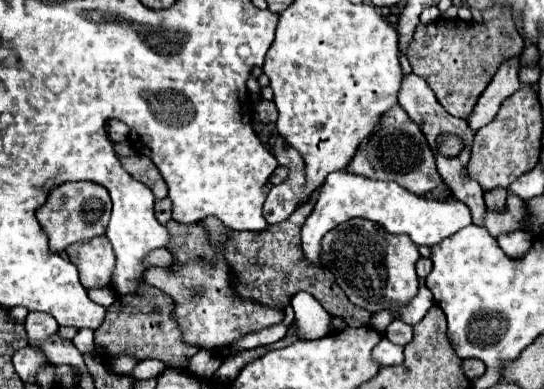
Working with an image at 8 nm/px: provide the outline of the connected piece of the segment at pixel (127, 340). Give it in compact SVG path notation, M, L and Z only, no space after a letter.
M148 286L146 290L130 296L116 296L114 304L108 306L106 318L100 328L94 330L94 344L102 356L114 356L124 350L132 352L138 360L156 358L162 360L170 368L184 368L186 358L196 354L198 350L182 340L182 334L172 320L172 298L162 290Z

